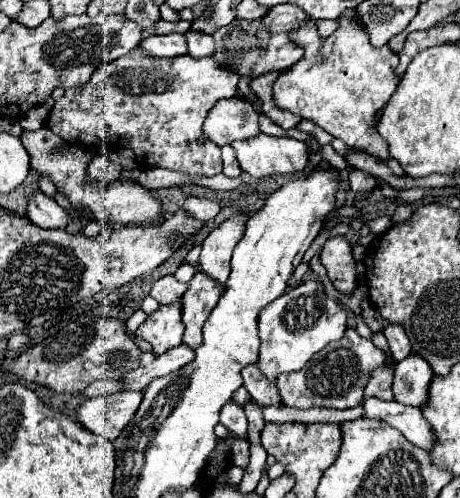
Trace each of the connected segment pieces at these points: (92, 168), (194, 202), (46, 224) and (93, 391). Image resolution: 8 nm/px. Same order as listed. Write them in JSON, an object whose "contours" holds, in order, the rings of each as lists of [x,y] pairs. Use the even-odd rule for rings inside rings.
{"contours":[[[[96,156],[96,158],[90,162],[88,172],[90,172],[90,174],[88,174],[90,180],[98,180],[98,182],[104,182],[104,184],[110,184],[110,182],[114,182],[114,180],[120,178],[122,166],[110,162],[110,160],[104,158],[104,156]]],[[[188,196],[182,210],[190,216],[194,216],[194,220],[214,220],[214,216],[220,212],[220,206],[208,198],[196,198],[196,196]]],[[[38,192],[32,196],[30,204],[28,204],[28,218],[40,226],[40,228],[66,228],[66,210],[56,204],[56,200],[48,198],[46,194]]],[[[96,380],[96,382],[92,382],[84,390],[84,394],[90,396],[90,398],[94,398],[94,396],[110,396],[110,394],[114,394],[118,390],[122,390],[120,380]]]]}

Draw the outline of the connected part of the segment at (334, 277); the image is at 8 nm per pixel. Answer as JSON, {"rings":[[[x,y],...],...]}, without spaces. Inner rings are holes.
{"rings":[[[332,236],[320,250],[320,262],[324,264],[328,278],[336,286],[336,290],[350,294],[356,288],[356,268],[352,246],[348,244],[346,236]]]}

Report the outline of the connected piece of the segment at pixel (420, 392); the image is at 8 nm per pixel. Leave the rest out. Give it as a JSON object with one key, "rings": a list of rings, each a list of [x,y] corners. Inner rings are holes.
{"rings":[[[418,354],[406,356],[402,362],[394,366],[394,400],[408,404],[408,406],[420,406],[426,402],[428,384],[432,380],[434,372],[426,360]]]}

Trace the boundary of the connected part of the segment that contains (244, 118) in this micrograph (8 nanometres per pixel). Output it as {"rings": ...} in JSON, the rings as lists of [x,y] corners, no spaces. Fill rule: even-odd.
{"rings":[[[242,96],[220,100],[204,120],[204,134],[218,146],[258,136],[258,114]]]}

